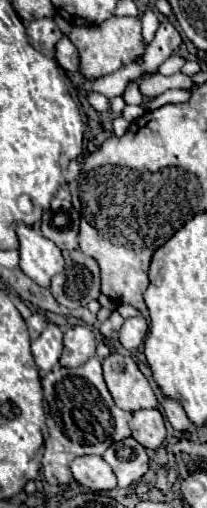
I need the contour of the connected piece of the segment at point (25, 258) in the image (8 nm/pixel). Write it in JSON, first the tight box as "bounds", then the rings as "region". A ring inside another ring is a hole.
{"bounds":[17,224,65,286],"region":[[[25,224],[17,226],[17,236],[21,242],[19,246],[21,270],[37,284],[49,286],[51,278],[65,268],[61,250],[51,240],[41,236],[35,228]]]}

